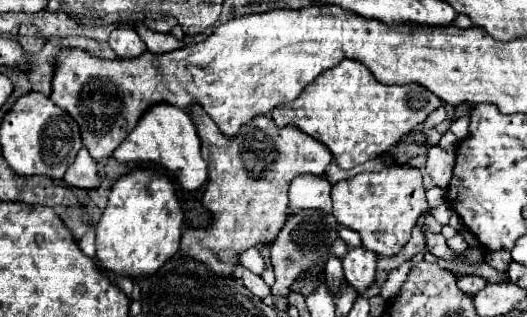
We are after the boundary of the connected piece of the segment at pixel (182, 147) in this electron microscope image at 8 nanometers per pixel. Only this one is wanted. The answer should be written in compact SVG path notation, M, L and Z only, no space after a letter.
M153 105L139 121L137 129L133 129L133 133L129 133L129 137L117 147L113 157L125 163L161 165L177 179L183 191L197 191L207 181L207 163L201 157L201 141L197 129L191 117L173 105Z

